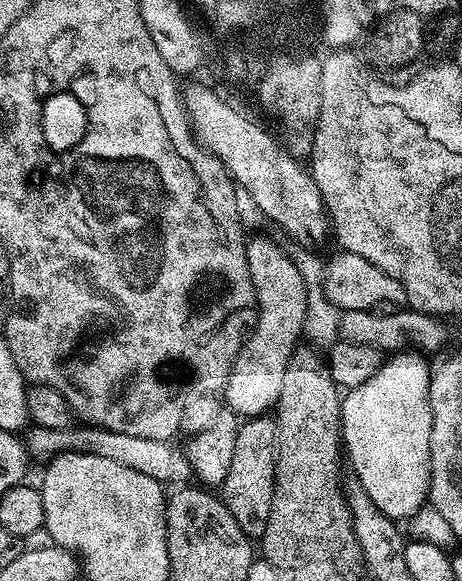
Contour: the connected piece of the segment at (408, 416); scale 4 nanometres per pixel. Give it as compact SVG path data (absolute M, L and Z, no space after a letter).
M395 352L390 355L365 384L352 386L342 395L343 428L341 446L345 458L351 461L353 476L365 488L369 500L385 512L385 516L396 520L410 520L428 501L431 493L431 453L429 436L433 428L429 408L429 384L432 367L422 353Z

